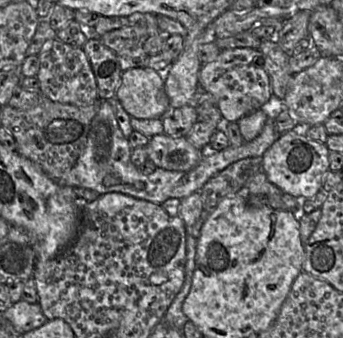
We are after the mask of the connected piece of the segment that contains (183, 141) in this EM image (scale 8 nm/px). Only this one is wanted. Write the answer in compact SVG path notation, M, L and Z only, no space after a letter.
M166 134L155 135L146 145L148 160L157 168L169 171L188 172L195 168L203 157L186 137L173 138Z

